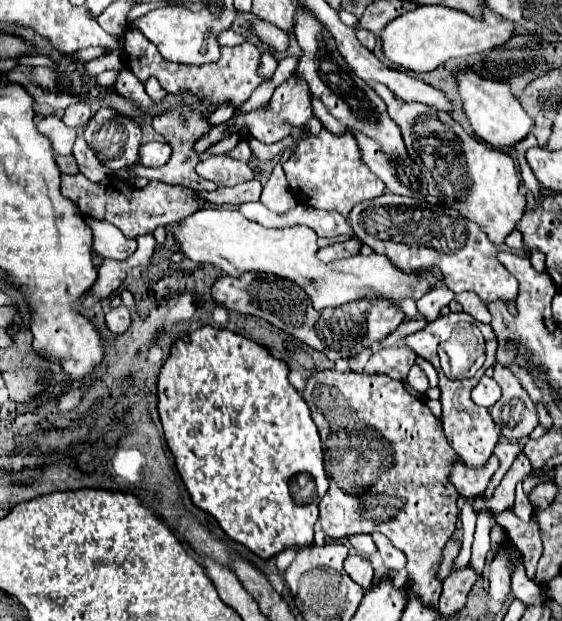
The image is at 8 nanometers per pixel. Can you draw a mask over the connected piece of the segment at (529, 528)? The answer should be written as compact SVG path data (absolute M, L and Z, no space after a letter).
M512 511L494 513L494 523L504 527L504 531L512 539L512 543L522 551L526 573L530 575L530 579L534 579L536 563L538 563L538 559L542 555L542 541L540 541L538 527L532 521L522 523Z

